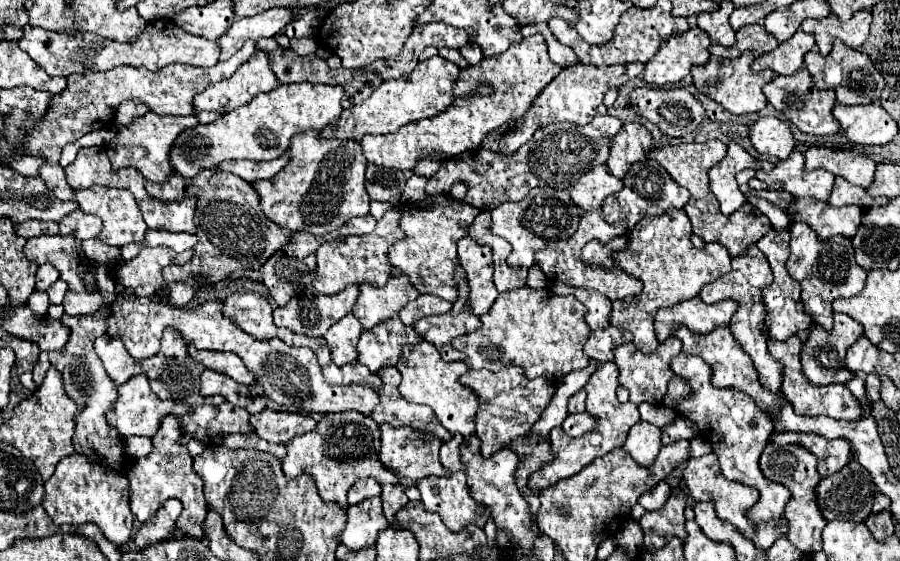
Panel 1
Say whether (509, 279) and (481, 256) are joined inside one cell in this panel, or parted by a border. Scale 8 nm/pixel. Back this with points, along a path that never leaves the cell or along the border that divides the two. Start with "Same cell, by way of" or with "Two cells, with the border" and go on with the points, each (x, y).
Two cells, with the border (494, 262), (493, 279), (494, 284), (496, 285), (496, 288), (498, 289), (499, 293)

